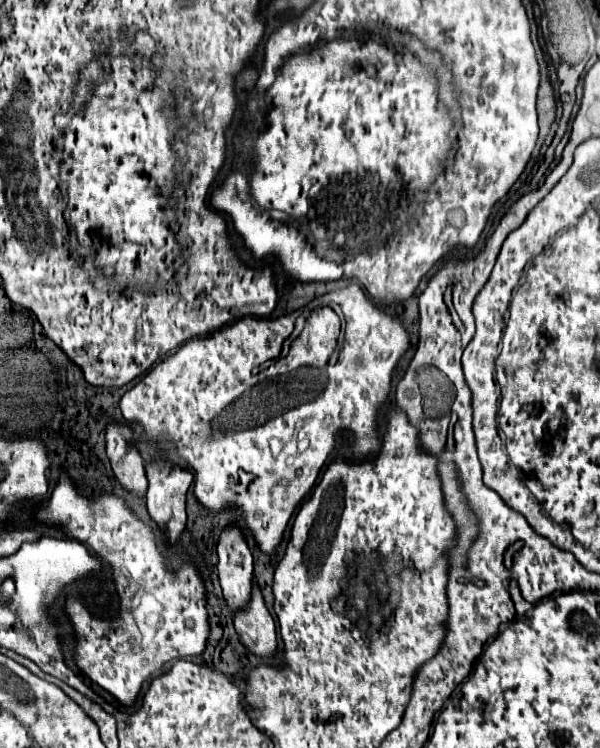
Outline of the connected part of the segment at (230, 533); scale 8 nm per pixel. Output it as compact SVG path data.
M225 527L217 543L219 555L219 583L227 605L235 611L249 603L251 577L253 577L253 555L239 527Z

